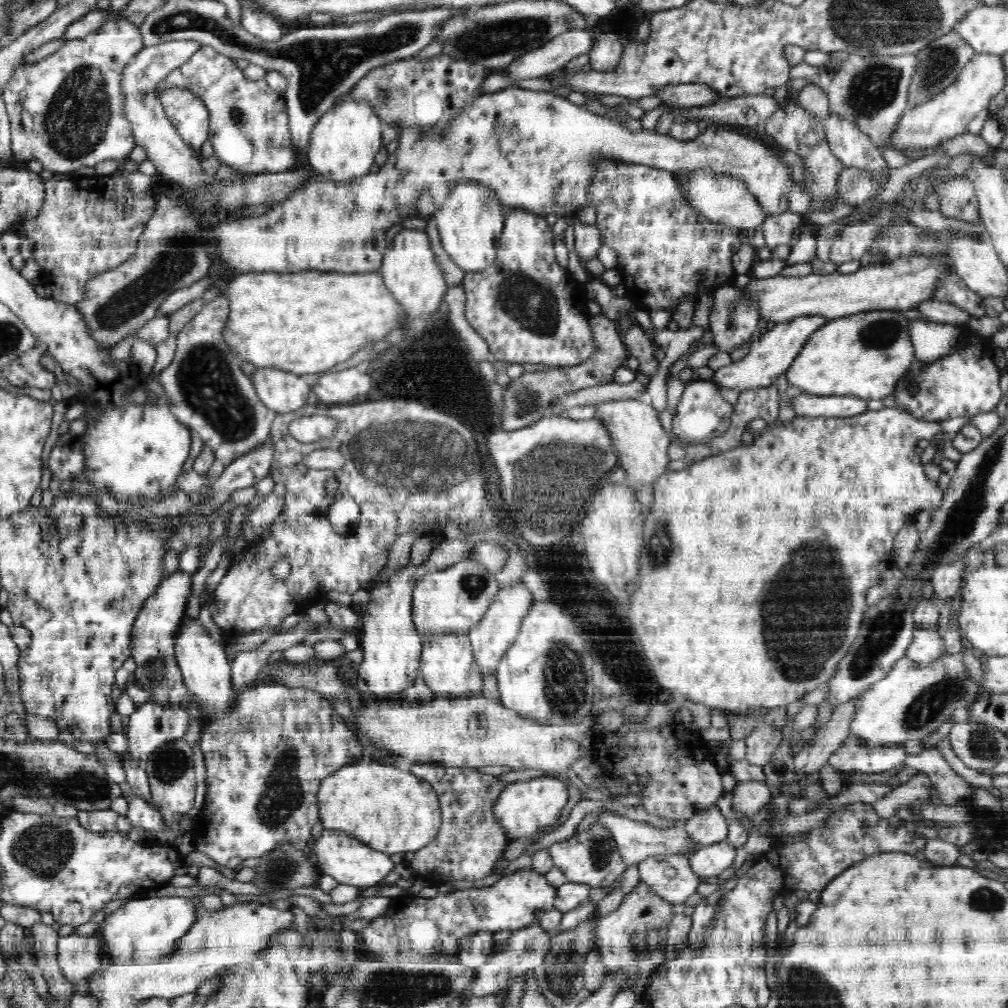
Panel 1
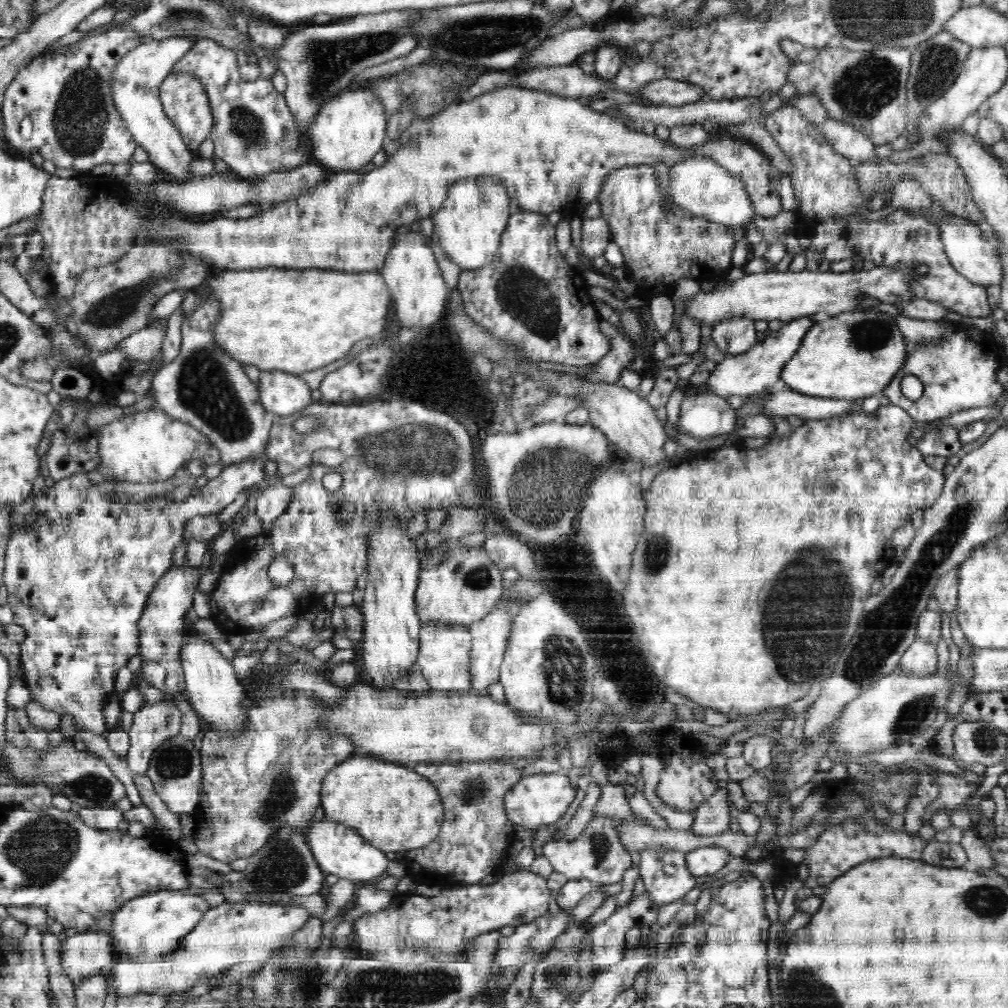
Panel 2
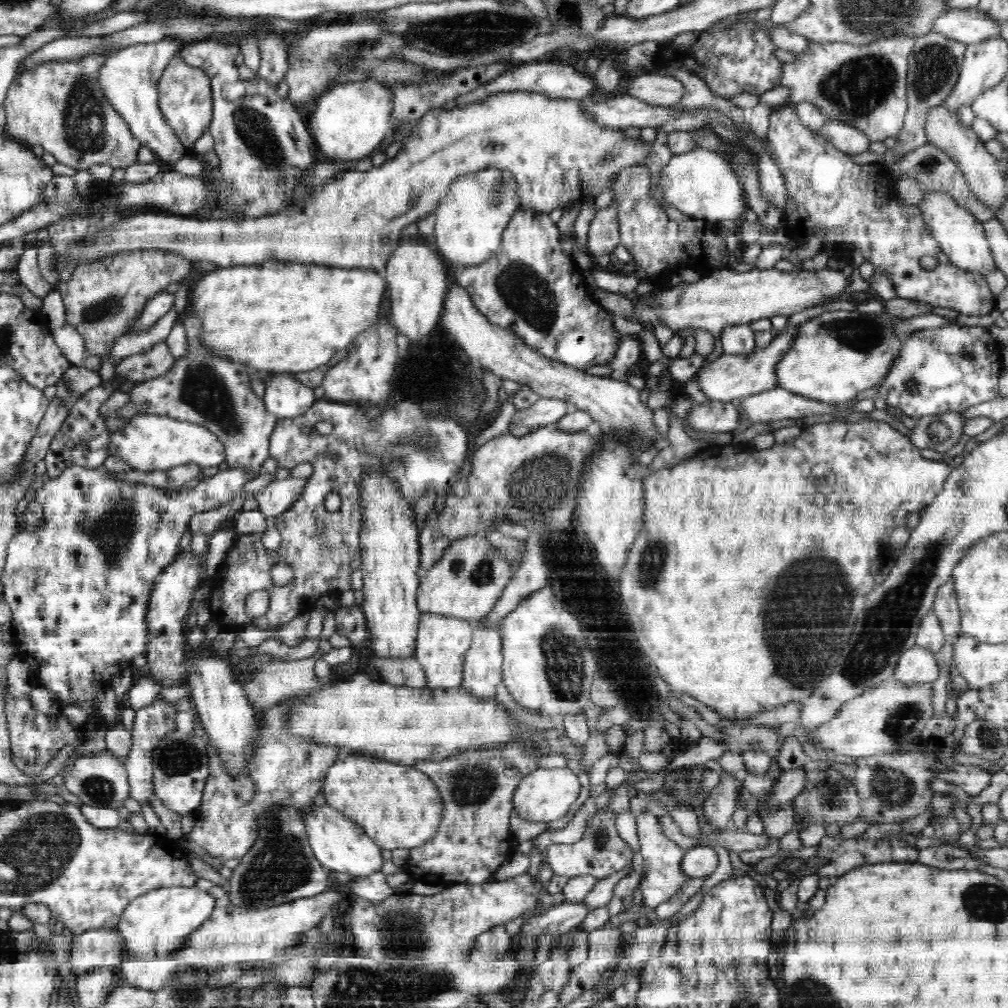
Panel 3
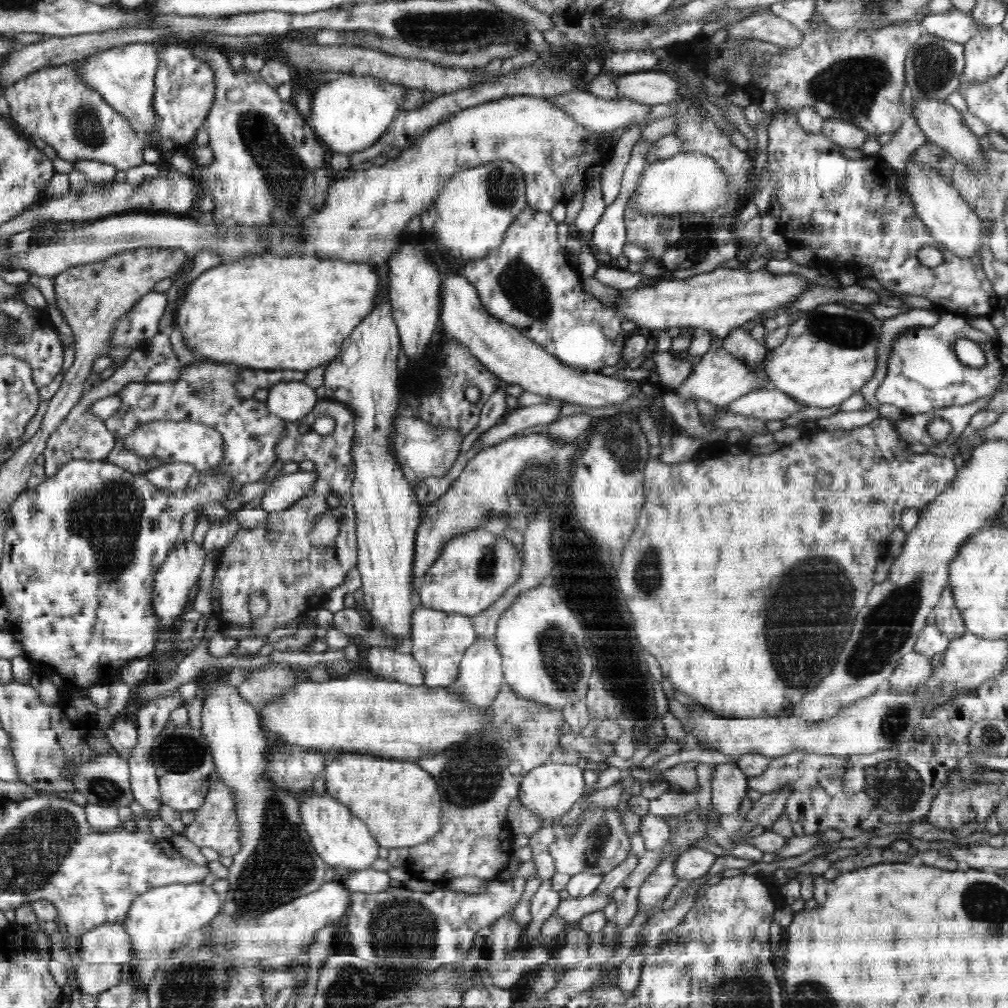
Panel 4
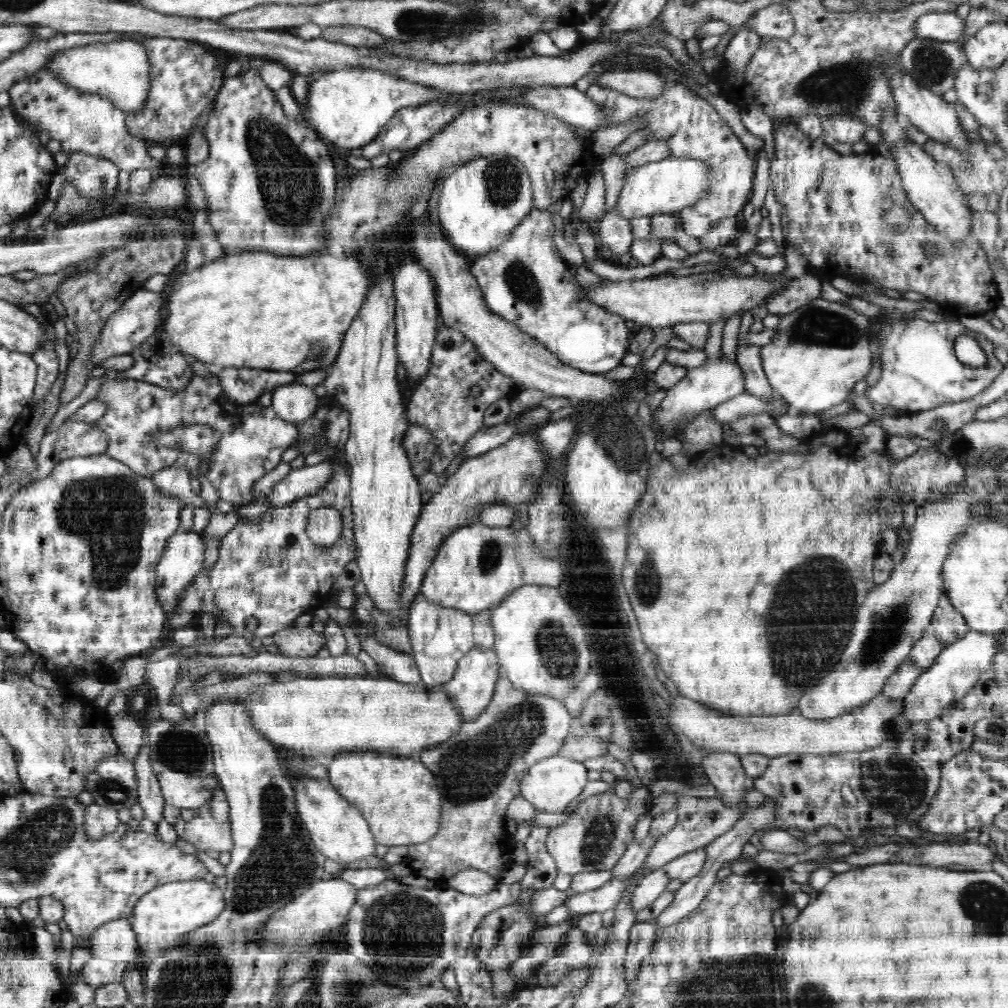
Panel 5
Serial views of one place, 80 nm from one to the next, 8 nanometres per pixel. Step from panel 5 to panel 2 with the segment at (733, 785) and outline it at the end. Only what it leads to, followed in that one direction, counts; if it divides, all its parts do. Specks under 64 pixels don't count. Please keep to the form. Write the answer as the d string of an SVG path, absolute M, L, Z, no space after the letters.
M718 788L706 802L700 804L693 813L694 819L689 832L696 836L714 836L730 829L727 788Z

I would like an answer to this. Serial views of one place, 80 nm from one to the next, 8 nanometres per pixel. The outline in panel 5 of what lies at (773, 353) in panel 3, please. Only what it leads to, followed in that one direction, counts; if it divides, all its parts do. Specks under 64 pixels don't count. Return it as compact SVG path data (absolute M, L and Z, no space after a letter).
M718 320L716 324L710 325L706 347L706 360L704 364L696 368L688 368L686 376L673 386L666 390L666 398L656 408L657 411L652 414L653 424L658 428L674 428L682 423L682 417L690 414L702 414L706 409L713 409L719 404L742 394L746 390L744 384L744 373L735 360L724 358L722 353L722 331L723 322Z

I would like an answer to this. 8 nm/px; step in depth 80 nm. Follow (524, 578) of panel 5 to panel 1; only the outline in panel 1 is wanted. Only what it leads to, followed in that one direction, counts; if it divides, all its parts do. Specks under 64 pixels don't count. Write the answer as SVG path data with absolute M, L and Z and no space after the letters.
M465 554L457 564L440 572L420 577L412 594L412 621L422 636L444 636L444 634L469 634L469 631L485 616L494 596L501 587L496 574L491 574L474 561L472 554Z

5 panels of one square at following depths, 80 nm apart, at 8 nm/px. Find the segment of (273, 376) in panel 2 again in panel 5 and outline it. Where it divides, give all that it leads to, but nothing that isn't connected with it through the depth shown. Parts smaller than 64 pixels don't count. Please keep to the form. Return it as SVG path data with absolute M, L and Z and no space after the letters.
M297 381L275 388L272 392L271 408L291 423L301 423L314 414L318 408L318 396L314 389Z

